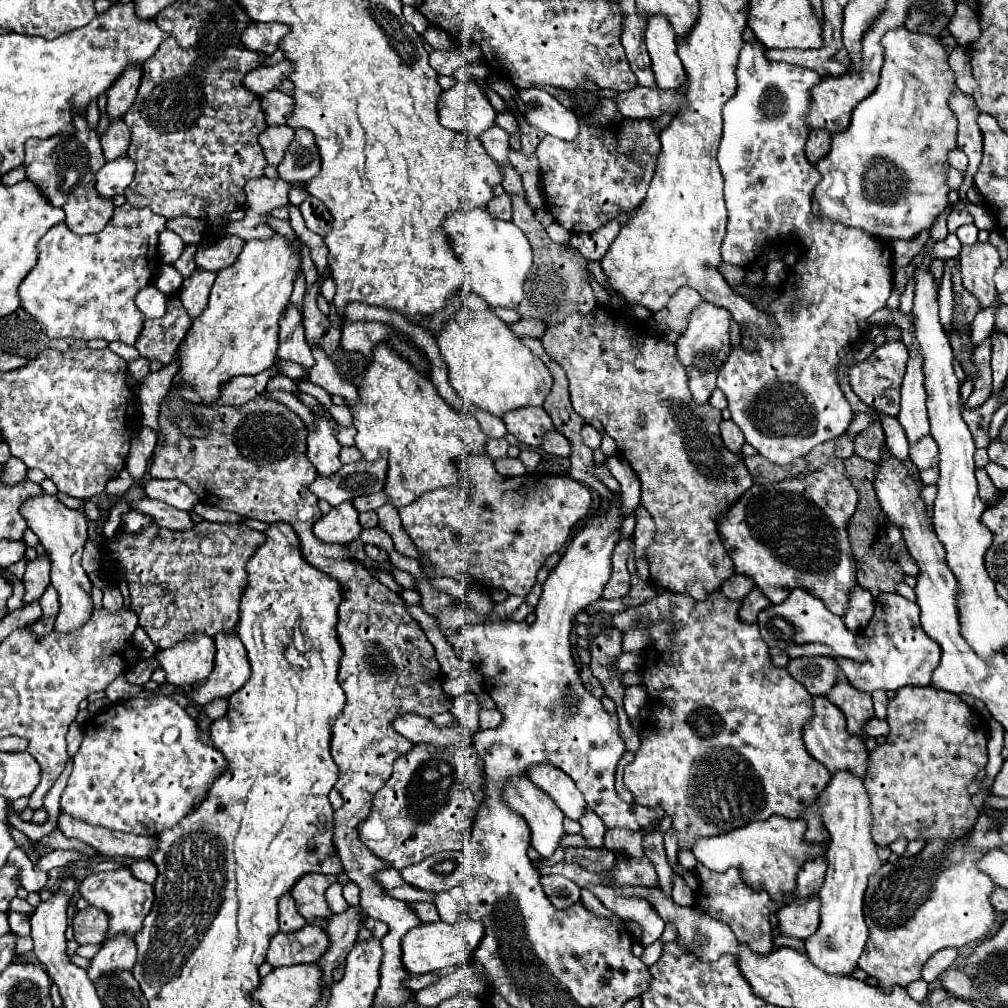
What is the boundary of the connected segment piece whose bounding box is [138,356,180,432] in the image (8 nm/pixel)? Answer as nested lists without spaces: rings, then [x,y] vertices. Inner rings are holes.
[[[174,356],[168,366],[164,366],[162,370],[158,370],[154,374],[148,374],[146,380],[142,382],[142,388],[140,388],[140,394],[138,394],[138,400],[142,404],[140,406],[140,414],[142,414],[140,424],[142,426],[152,428],[154,432],[160,430],[160,426],[158,426],[160,402],[166,396],[170,382],[178,374],[178,370],[180,370],[180,362],[178,362],[178,356]]]

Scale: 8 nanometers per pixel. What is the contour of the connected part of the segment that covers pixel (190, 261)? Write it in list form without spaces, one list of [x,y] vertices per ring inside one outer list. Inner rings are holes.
[[[194,244],[186,246],[186,250],[182,252],[182,256],[174,262],[174,268],[182,274],[184,280],[194,274],[194,270],[196,270],[196,266],[194,266]]]

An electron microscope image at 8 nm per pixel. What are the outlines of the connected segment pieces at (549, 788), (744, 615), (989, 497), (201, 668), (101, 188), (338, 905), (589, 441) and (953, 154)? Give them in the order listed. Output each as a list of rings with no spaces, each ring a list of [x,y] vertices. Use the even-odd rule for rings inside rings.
[[[550,764],[532,766],[528,770],[528,778],[556,802],[566,818],[580,820],[582,814],[586,814],[586,800],[582,792],[576,788],[574,780],[562,770]]]
[[[754,588],[754,590],[742,600],[740,620],[746,622],[746,624],[756,624],[758,612],[762,612],[762,610],[768,608],[768,606],[770,606],[770,600],[768,600],[758,588]]]
[[[976,468],[976,480],[978,480],[978,488],[980,488],[980,498],[982,498],[988,506],[994,506],[994,504],[998,502],[998,490],[996,490],[996,486],[990,482],[986,470]]]
[[[188,634],[172,648],[158,650],[156,660],[166,672],[166,682],[184,688],[204,680],[214,666],[214,638],[206,634]]]
[[[118,158],[106,162],[96,174],[96,190],[102,198],[112,198],[122,194],[124,188],[134,178],[134,164],[128,158]]]
[[[340,882],[330,884],[330,888],[326,890],[326,902],[328,902],[328,908],[330,908],[334,914],[346,910],[348,902],[346,902],[344,896],[342,896],[342,884],[340,884]]]
[[[586,424],[586,426],[582,428],[580,436],[582,436],[582,442],[584,442],[588,448],[592,448],[592,450],[600,448],[600,440],[602,440],[602,438],[600,438],[600,434],[598,434],[598,430],[596,430],[594,426]]]
[[[956,146],[954,150],[950,150],[948,162],[950,162],[950,166],[954,166],[956,170],[966,172],[966,168],[968,168],[968,158],[966,158],[966,154],[962,154],[962,152],[964,152],[964,150],[960,150],[958,146]]]

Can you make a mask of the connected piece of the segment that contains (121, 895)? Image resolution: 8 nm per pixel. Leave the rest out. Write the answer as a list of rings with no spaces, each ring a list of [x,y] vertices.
[[[120,866],[120,868],[110,870],[110,872],[100,872],[100,874],[86,876],[80,882],[78,892],[88,904],[92,904],[92,906],[96,906],[96,908],[100,908],[108,914],[110,928],[106,932],[106,940],[102,940],[100,946],[104,946],[108,940],[112,940],[118,934],[126,934],[128,938],[134,940],[136,932],[142,930],[144,918],[150,914],[152,904],[154,904],[154,888],[150,884],[134,878],[130,868],[126,868],[126,866]]]

